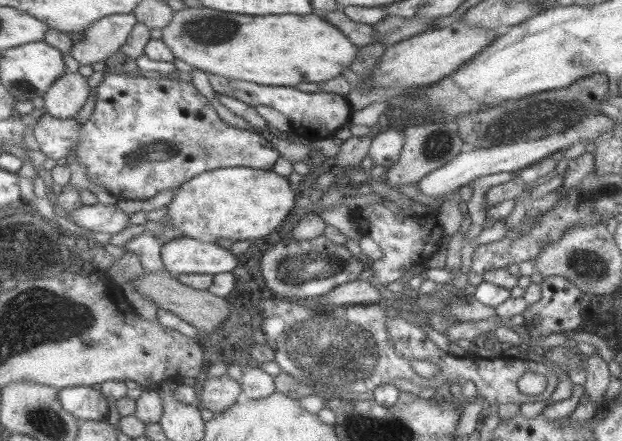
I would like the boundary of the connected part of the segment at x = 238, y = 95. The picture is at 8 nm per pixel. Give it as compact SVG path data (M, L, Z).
M217 74L208 75L210 85L212 86L215 93L226 94L226 96L232 96L238 100L243 100L246 104L252 106L270 106L276 111L279 111L290 121L290 128L297 135L303 136L305 139L310 141L322 140L322 138L332 138L334 134L344 126L348 125L353 115L354 108L350 104L350 101L346 96L340 96L339 93L330 91L315 91L315 92L303 92L290 86L266 86L264 84L256 84L254 82L248 82L247 80L236 80L232 78L224 78Z

